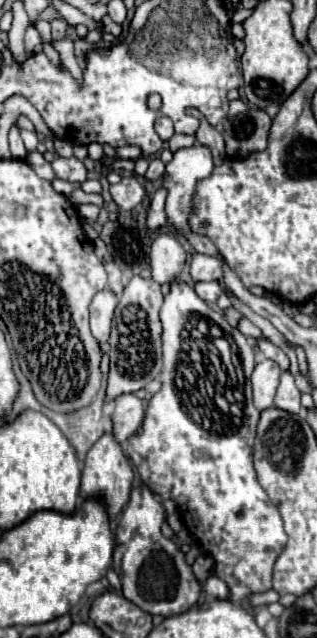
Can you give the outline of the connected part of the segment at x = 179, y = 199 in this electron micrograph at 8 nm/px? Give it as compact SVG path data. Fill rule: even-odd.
M193 145L187 149L179 149L173 159L165 165L165 175L163 175L163 187L167 189L167 199L165 199L165 213L167 219L173 223L173 227L177 229L177 233L181 233L183 237L187 237L187 241L195 247L195 251L199 253L207 253L207 255L219 255L215 249L215 245L203 237L191 231L189 227L189 217L193 213L193 195L195 195L195 187L199 181L207 179L213 173L213 155L209 151L209 147L205 145Z

